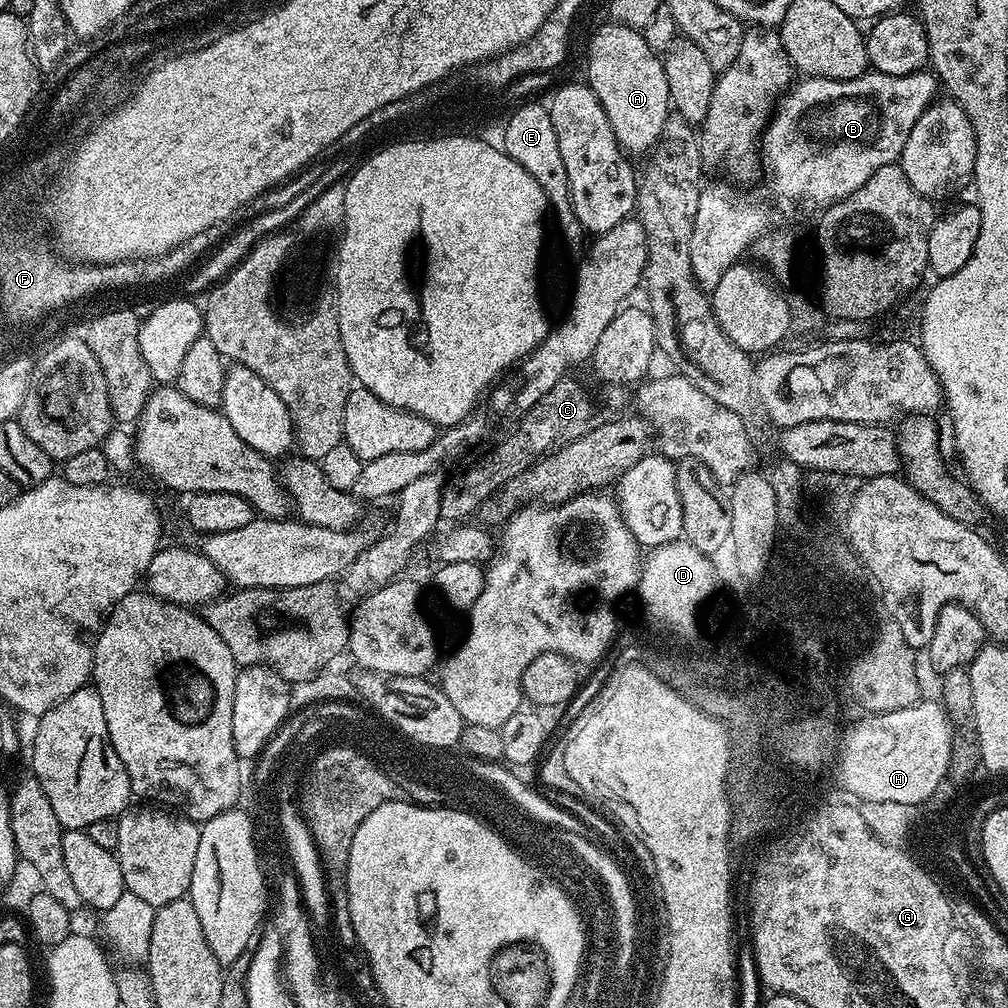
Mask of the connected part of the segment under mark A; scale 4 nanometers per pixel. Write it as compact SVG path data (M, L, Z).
M607 22L592 36L588 44L588 77L586 83L594 90L596 97L606 110L606 118L610 118L610 126L616 131L616 138L625 153L651 153L652 147L662 134L662 126L670 115L670 101L666 86L666 70L664 61L646 42L643 31L631 28L628 24Z

